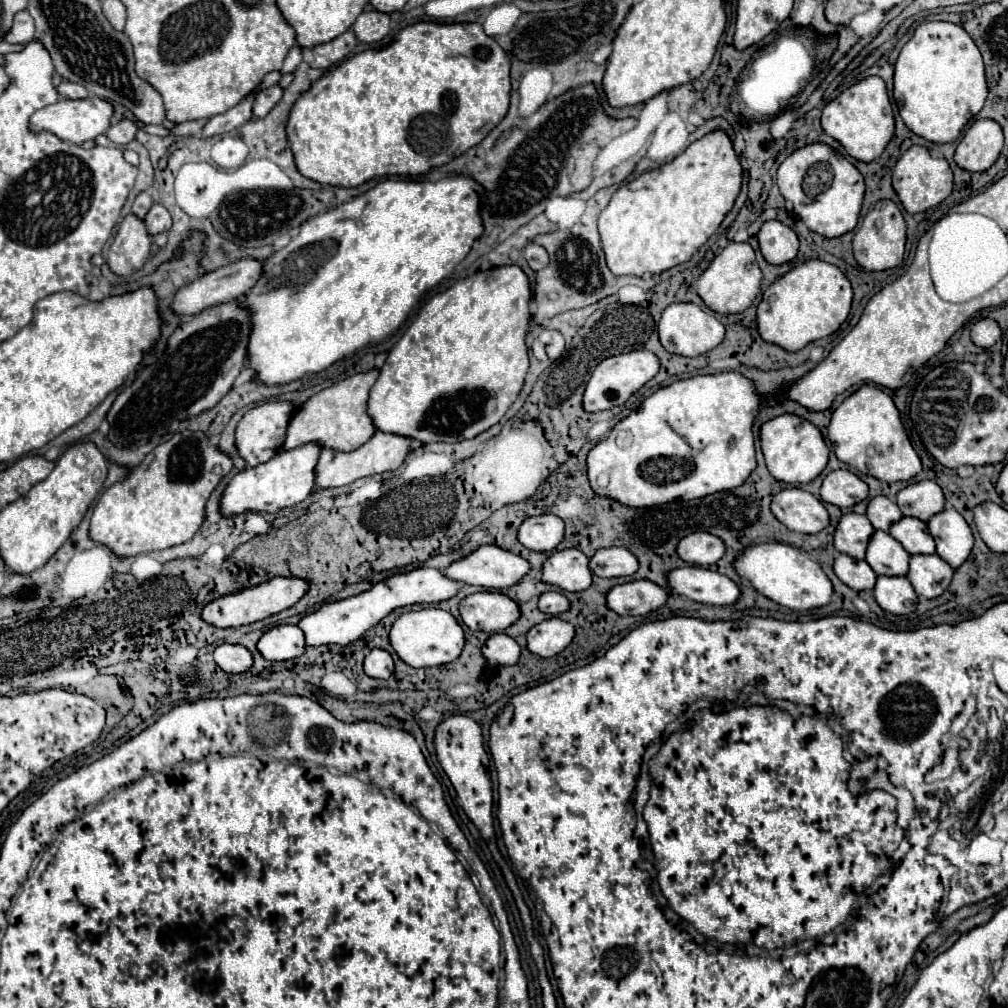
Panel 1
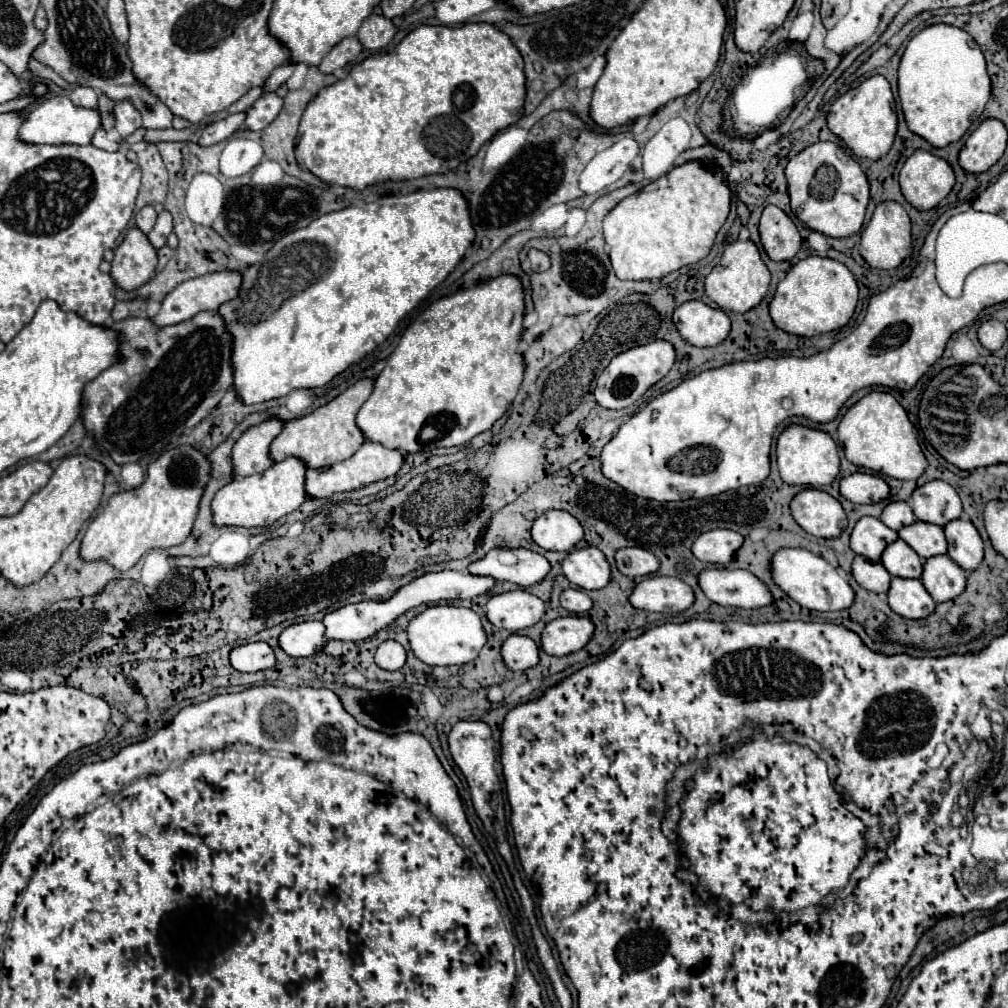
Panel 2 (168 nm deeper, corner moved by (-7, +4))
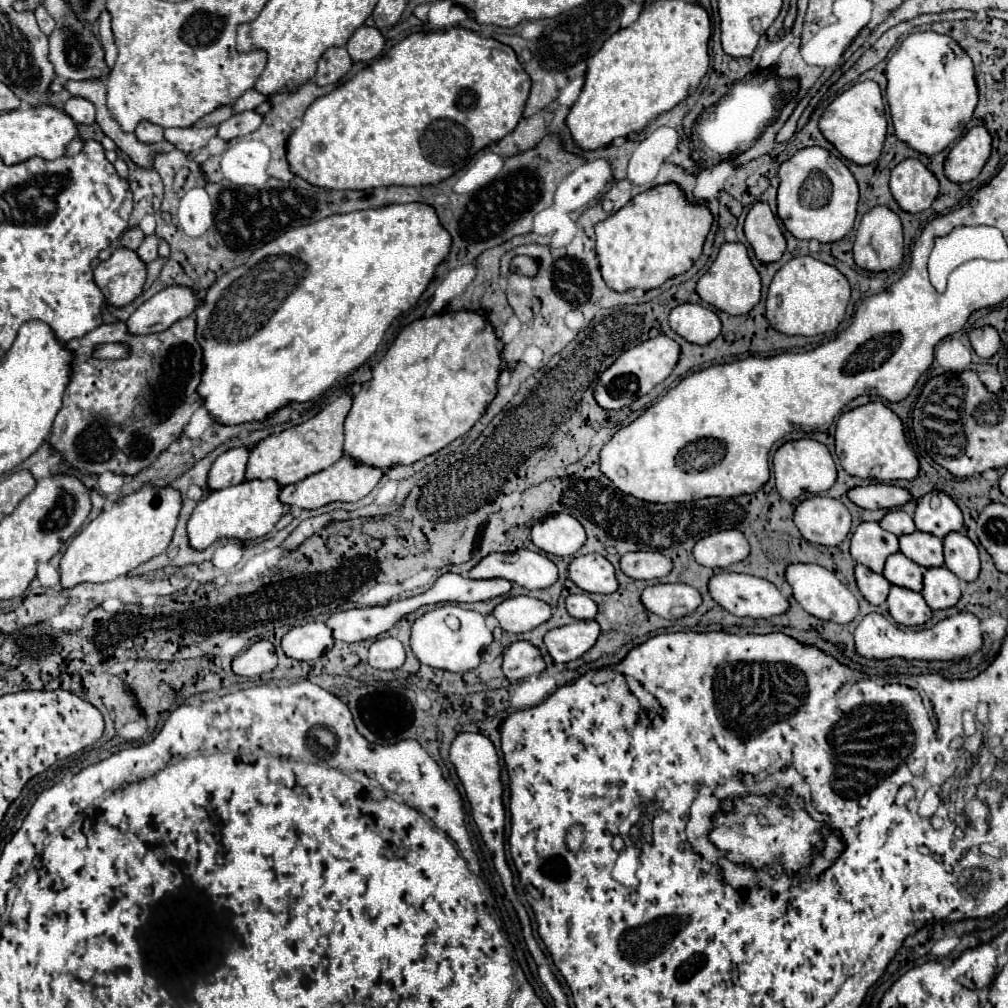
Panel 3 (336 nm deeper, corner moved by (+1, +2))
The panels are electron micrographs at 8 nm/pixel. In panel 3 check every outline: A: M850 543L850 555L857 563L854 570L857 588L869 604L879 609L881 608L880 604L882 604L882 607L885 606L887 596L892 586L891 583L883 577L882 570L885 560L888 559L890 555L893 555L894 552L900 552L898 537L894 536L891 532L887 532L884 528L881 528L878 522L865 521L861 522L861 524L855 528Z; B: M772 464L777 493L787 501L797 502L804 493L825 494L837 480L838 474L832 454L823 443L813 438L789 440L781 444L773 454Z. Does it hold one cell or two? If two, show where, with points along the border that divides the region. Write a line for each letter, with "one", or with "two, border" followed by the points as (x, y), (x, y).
A: two, border (857, 563), (862, 563), (881, 574)
B: one

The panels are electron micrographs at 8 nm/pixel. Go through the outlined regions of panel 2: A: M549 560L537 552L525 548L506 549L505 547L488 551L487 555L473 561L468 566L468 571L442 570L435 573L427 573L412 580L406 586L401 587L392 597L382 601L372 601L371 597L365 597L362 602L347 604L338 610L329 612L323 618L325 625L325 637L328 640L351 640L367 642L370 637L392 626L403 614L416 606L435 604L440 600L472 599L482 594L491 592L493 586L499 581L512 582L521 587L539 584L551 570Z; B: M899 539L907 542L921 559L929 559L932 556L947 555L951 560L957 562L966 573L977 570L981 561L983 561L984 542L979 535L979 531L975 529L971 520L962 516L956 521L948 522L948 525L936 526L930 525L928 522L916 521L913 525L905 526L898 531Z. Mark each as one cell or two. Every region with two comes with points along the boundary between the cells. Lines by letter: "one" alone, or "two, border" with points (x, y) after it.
A: two, border (468, 570), (470, 573), (477, 575), (490, 575), (498, 582)
B: two, border (944, 527), (943, 532), (947, 542), (946, 554)

